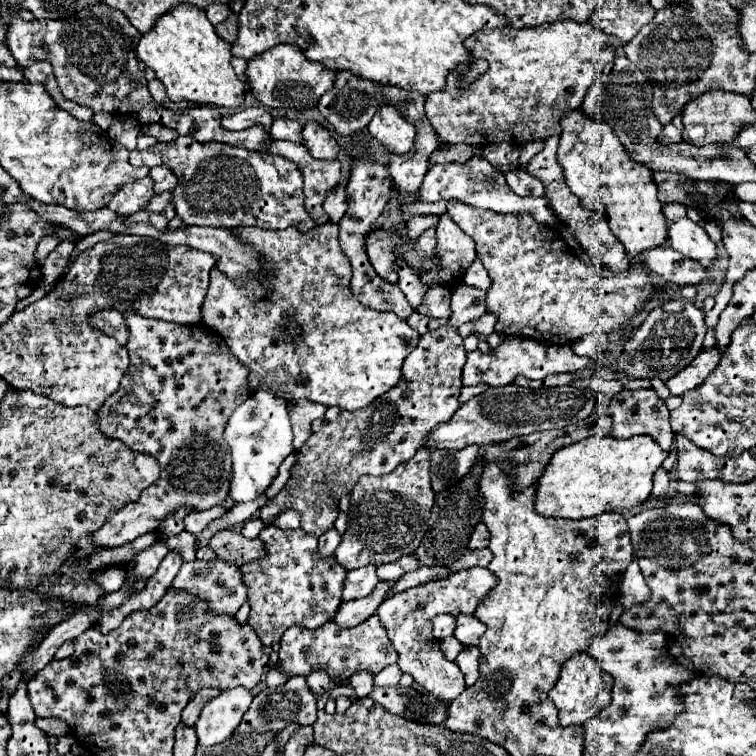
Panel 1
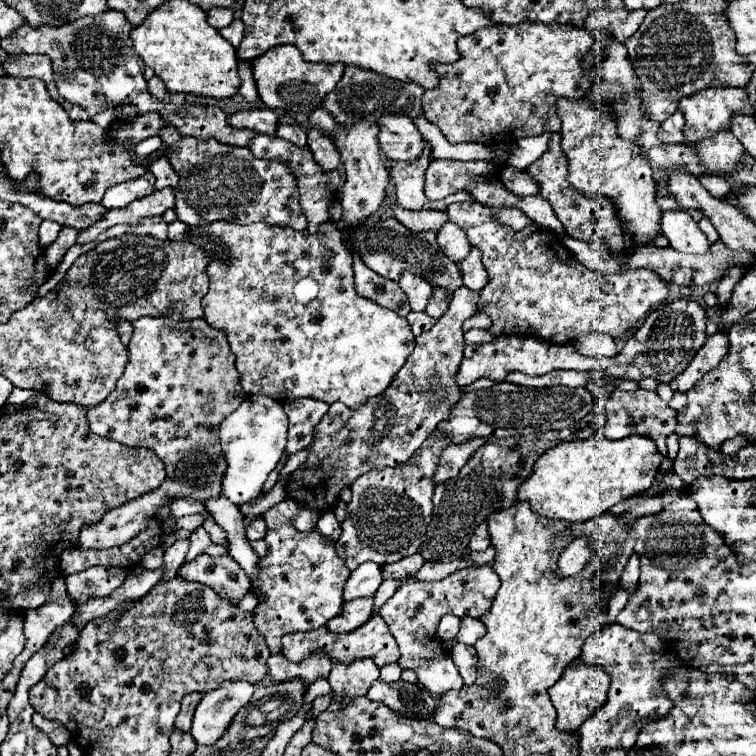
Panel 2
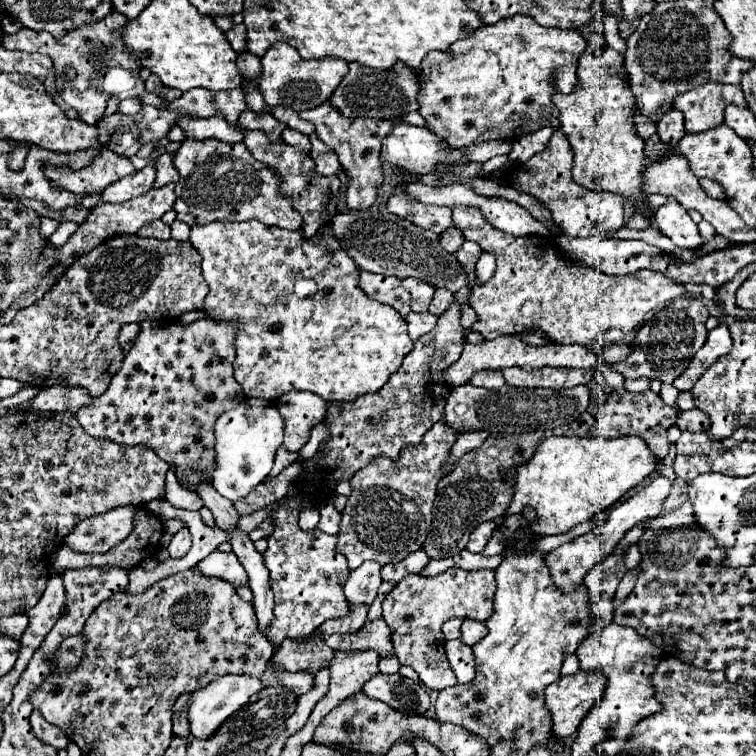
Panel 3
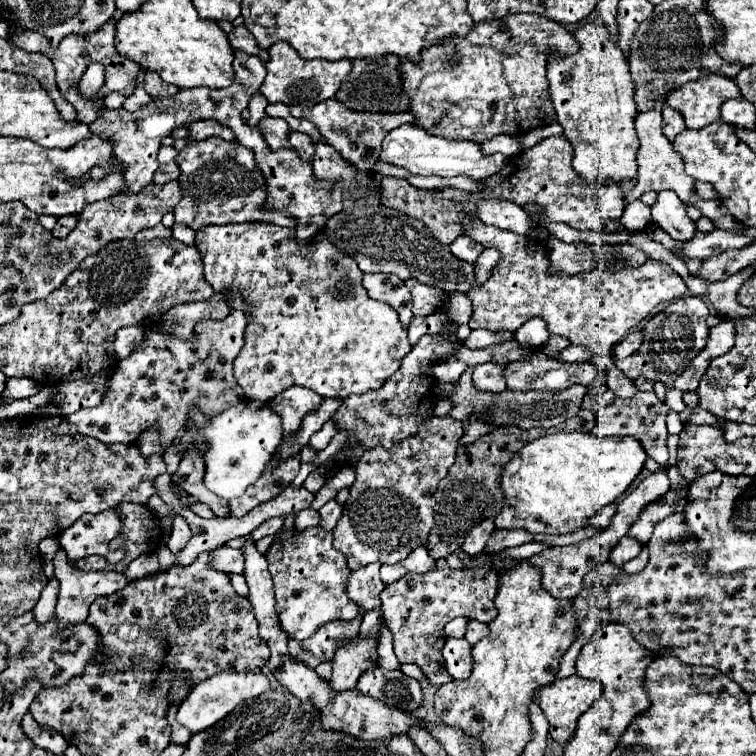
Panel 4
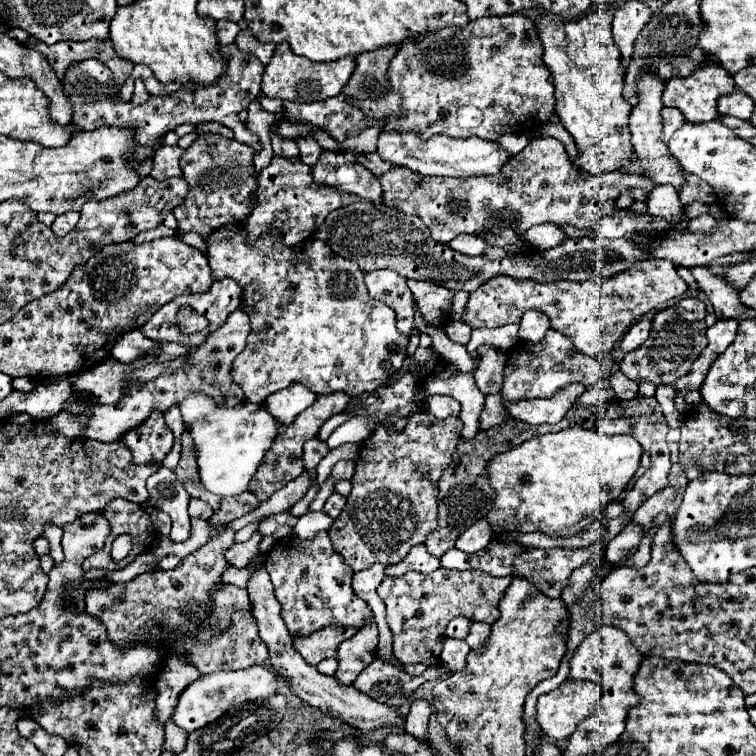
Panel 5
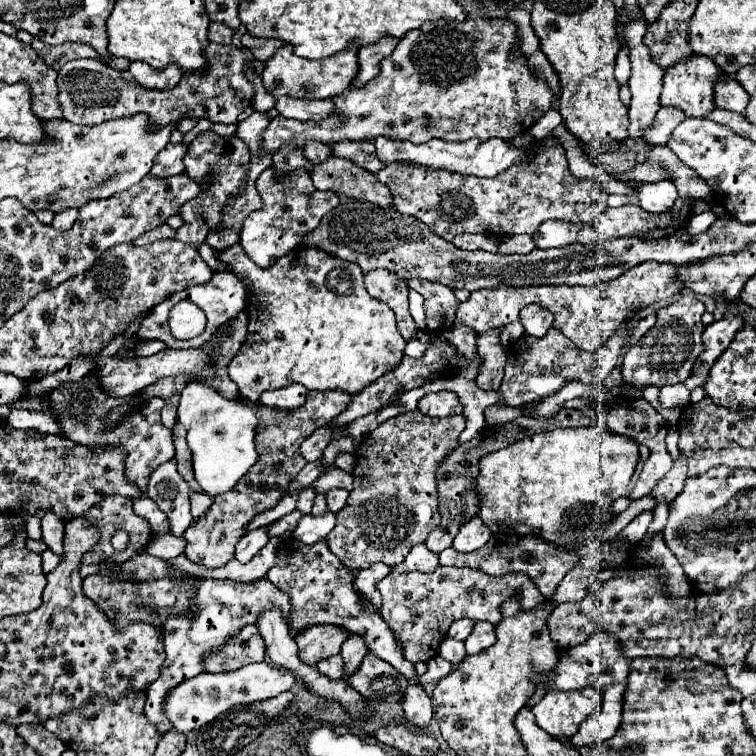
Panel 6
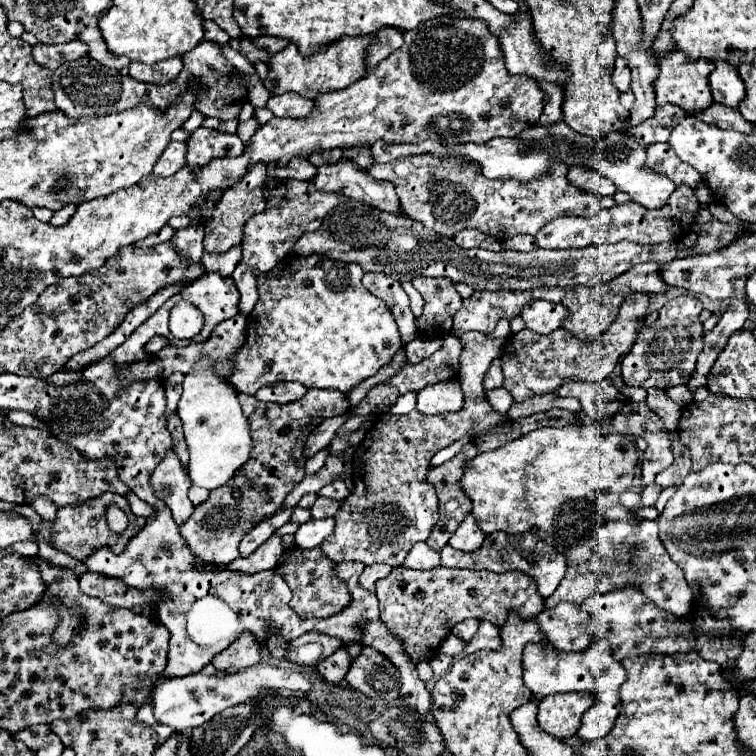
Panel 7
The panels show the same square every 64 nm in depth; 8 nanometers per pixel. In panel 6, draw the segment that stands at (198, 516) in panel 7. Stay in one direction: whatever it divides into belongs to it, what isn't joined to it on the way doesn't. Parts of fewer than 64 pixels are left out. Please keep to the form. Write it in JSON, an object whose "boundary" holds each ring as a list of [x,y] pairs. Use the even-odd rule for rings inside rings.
{"boundary":[[[340,390],[308,392],[304,406],[290,410],[290,412],[280,410],[280,408],[270,408],[260,402],[252,402],[248,398],[240,398],[240,400],[244,406],[254,408],[256,416],[258,416],[258,426],[256,426],[258,460],[230,492],[216,494],[208,512],[204,516],[200,516],[198,520],[194,520],[182,536],[186,540],[186,558],[192,562],[198,562],[202,566],[210,566],[210,568],[228,564],[234,558],[234,548],[236,548],[238,540],[244,536],[252,518],[274,508],[278,504],[278,500],[284,494],[288,494],[290,484],[296,480],[298,472],[306,464],[306,460],[300,454],[300,444],[316,428],[332,422],[338,414],[342,414],[346,410],[346,406],[350,404],[352,396],[348,396],[348,392],[340,392]]]}

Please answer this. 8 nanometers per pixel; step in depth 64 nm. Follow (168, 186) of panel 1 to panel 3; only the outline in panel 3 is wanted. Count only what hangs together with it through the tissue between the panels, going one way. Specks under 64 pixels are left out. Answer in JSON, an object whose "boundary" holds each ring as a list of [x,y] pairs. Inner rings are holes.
{"boundary":[[[170,152],[160,154],[160,158],[156,162],[156,180],[154,180],[156,188],[172,184],[172,182],[178,182],[178,170],[172,164],[172,156],[174,154],[170,154]]]}

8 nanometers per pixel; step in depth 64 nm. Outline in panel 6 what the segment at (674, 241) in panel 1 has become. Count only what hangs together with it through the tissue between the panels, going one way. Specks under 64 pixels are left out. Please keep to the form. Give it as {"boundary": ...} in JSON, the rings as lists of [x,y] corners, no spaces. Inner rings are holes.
{"boundary":[[[624,180],[626,186],[630,186],[638,198],[638,204],[648,212],[666,212],[672,208],[672,200],[676,200],[678,192],[676,186],[670,180],[660,182],[630,182]]]}

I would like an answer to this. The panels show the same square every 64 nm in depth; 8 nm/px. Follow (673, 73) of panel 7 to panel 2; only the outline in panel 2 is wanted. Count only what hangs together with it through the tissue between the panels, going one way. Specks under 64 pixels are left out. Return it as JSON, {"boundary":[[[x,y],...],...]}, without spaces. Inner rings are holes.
{"boundary":[[[704,88],[692,96],[684,96],[678,110],[686,118],[686,142],[712,136],[720,128],[730,128],[730,116],[736,112],[752,116],[744,88]]]}

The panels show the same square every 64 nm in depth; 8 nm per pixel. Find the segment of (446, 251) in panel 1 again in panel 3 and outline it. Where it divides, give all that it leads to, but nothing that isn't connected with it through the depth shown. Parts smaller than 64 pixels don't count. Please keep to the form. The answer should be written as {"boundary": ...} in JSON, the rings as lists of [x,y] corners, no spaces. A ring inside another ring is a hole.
{"boundary":[[[450,228],[448,232],[444,232],[444,236],[440,236],[440,244],[448,250],[448,252],[456,252],[456,248],[462,244],[464,236],[458,228]]]}

